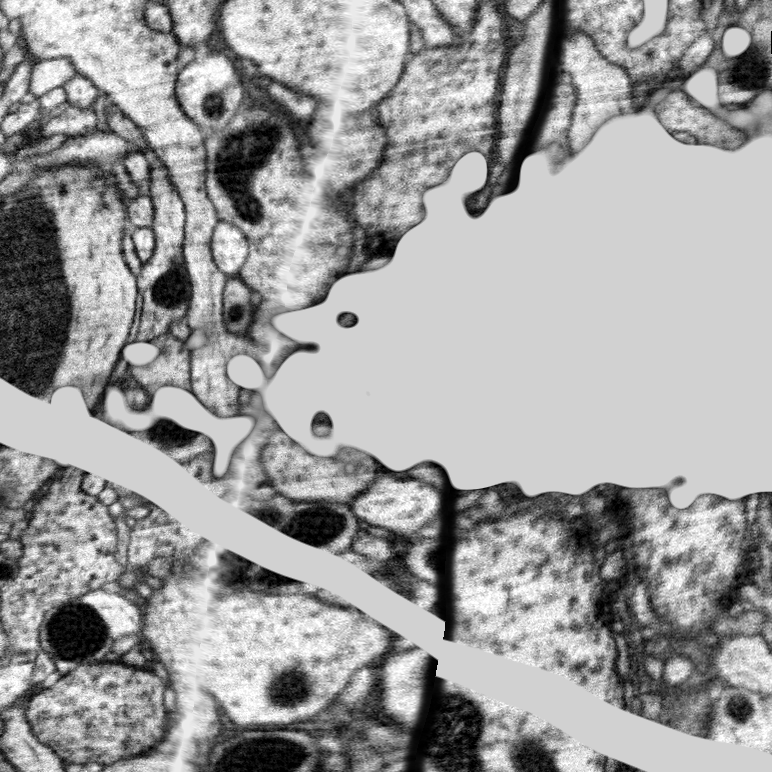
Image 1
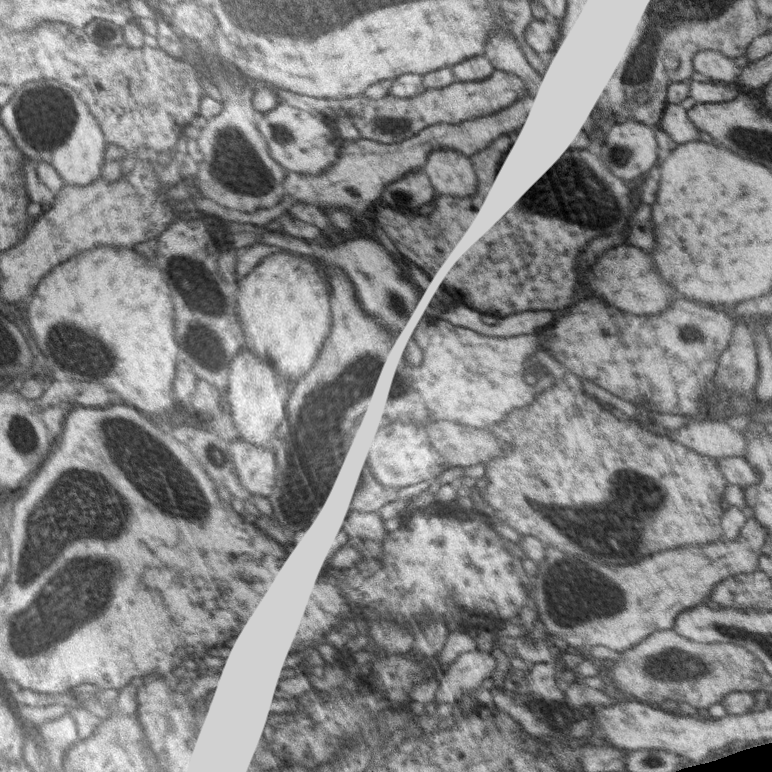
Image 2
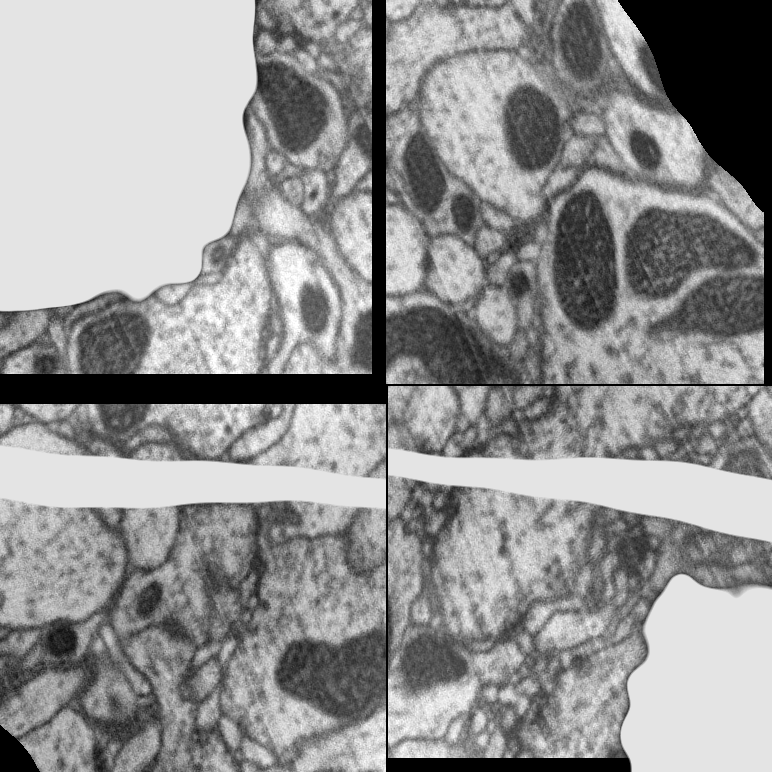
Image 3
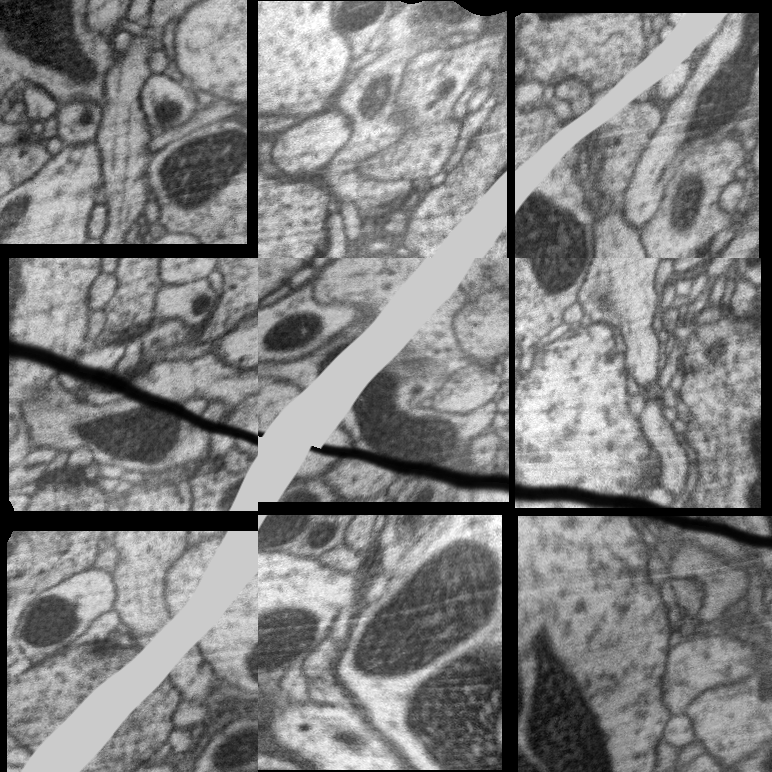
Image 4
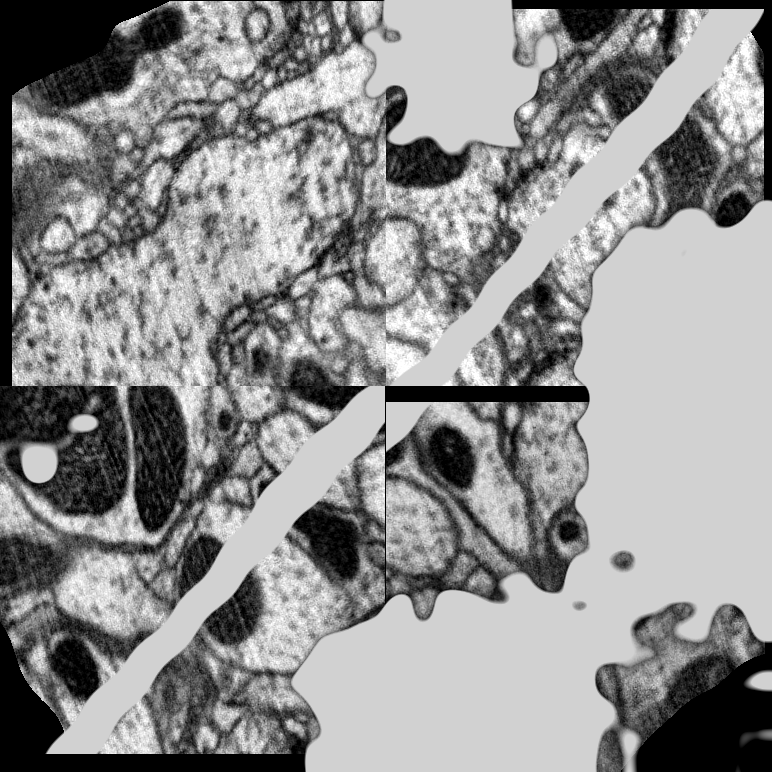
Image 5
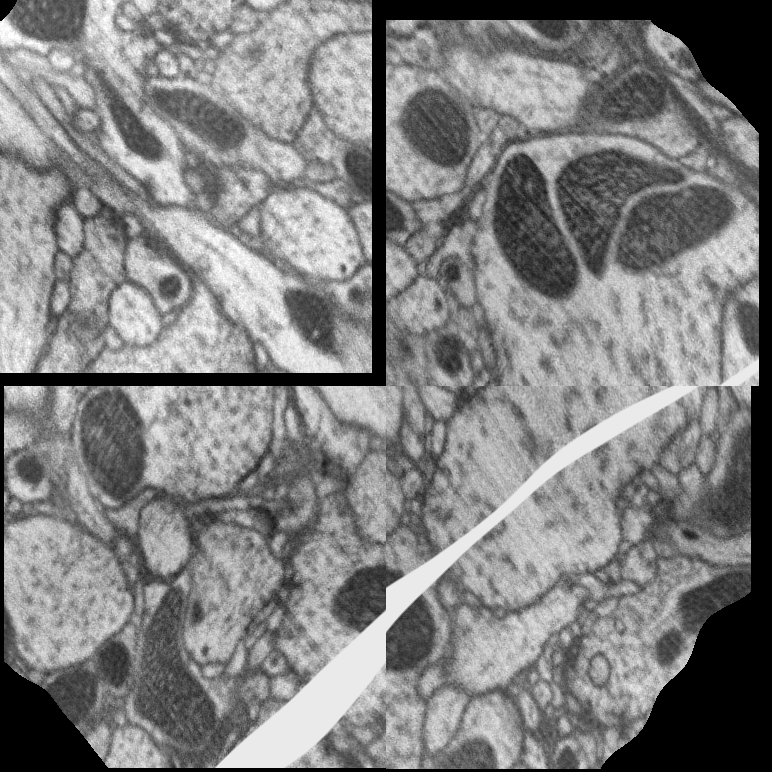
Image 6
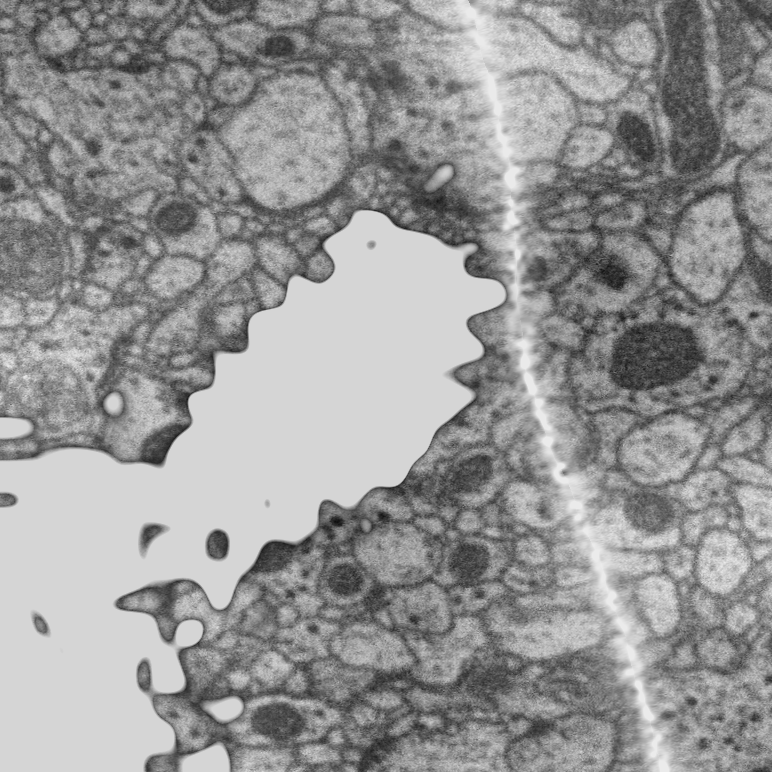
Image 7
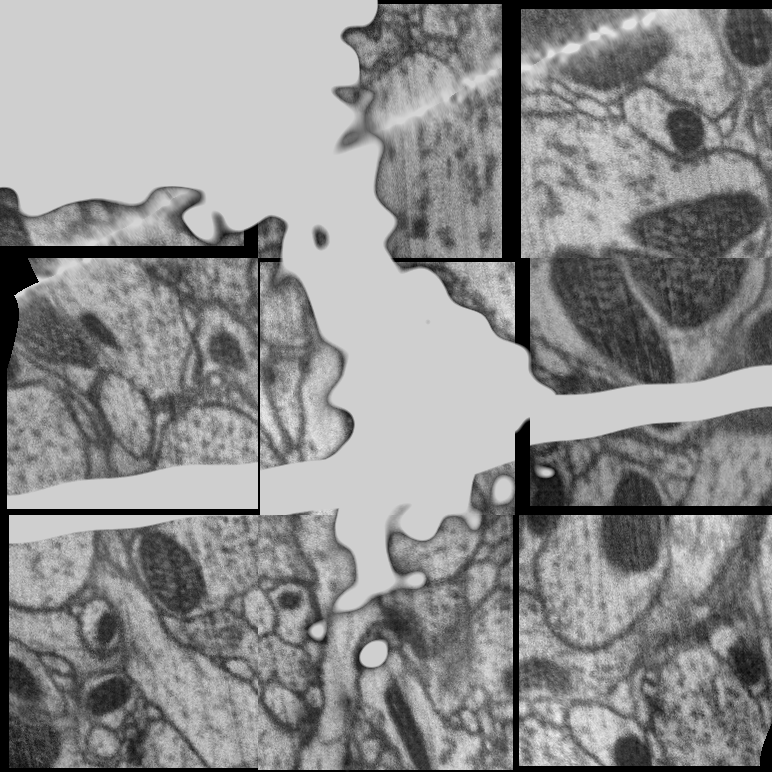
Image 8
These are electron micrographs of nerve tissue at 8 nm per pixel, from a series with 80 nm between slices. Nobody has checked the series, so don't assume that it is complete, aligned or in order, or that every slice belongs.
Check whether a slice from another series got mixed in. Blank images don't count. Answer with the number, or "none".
7

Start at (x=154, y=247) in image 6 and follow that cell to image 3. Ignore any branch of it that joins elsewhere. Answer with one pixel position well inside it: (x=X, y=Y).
(x=208, y=254)

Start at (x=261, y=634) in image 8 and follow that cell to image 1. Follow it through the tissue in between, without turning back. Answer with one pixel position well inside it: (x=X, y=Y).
(x=228, y=247)

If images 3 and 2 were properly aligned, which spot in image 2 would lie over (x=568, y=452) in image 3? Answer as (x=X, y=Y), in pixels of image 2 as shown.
(x=362, y=596)

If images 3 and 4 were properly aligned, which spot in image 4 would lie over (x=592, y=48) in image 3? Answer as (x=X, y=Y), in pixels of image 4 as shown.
(x=254, y=754)

